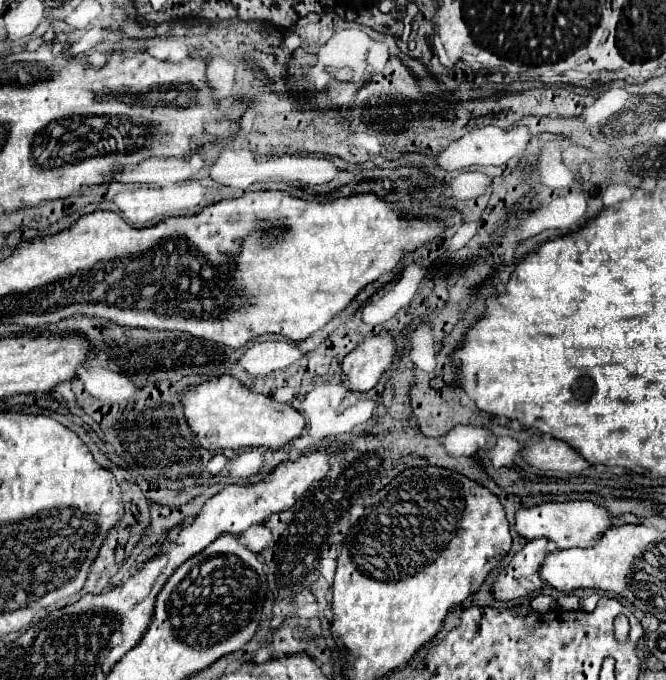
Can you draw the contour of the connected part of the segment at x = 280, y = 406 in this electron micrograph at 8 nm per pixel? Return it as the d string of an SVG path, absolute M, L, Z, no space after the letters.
M220 375L192 387L182 395L184 415L192 431L200 437L202 447L216 449L246 449L246 447L266 447L272 451L282 451L292 445L296 437L302 435L304 419L288 403L278 403L268 395L252 393L242 387L232 375Z

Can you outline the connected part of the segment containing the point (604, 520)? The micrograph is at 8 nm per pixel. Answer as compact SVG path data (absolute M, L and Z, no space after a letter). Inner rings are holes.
M562 501L562 503L540 503L530 509L522 509L516 513L516 531L530 539L546 537L554 541L560 549L570 547L592 547L600 543L600 537L612 527L612 515L608 509L592 503L592 501Z

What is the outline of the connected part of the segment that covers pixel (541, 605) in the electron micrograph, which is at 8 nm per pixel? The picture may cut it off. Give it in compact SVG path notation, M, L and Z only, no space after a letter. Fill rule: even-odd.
M536 595L536 597L532 599L530 607L532 607L534 611L538 611L538 613L548 613L548 611L552 611L552 609L556 607L556 599L550 597L550 595Z

